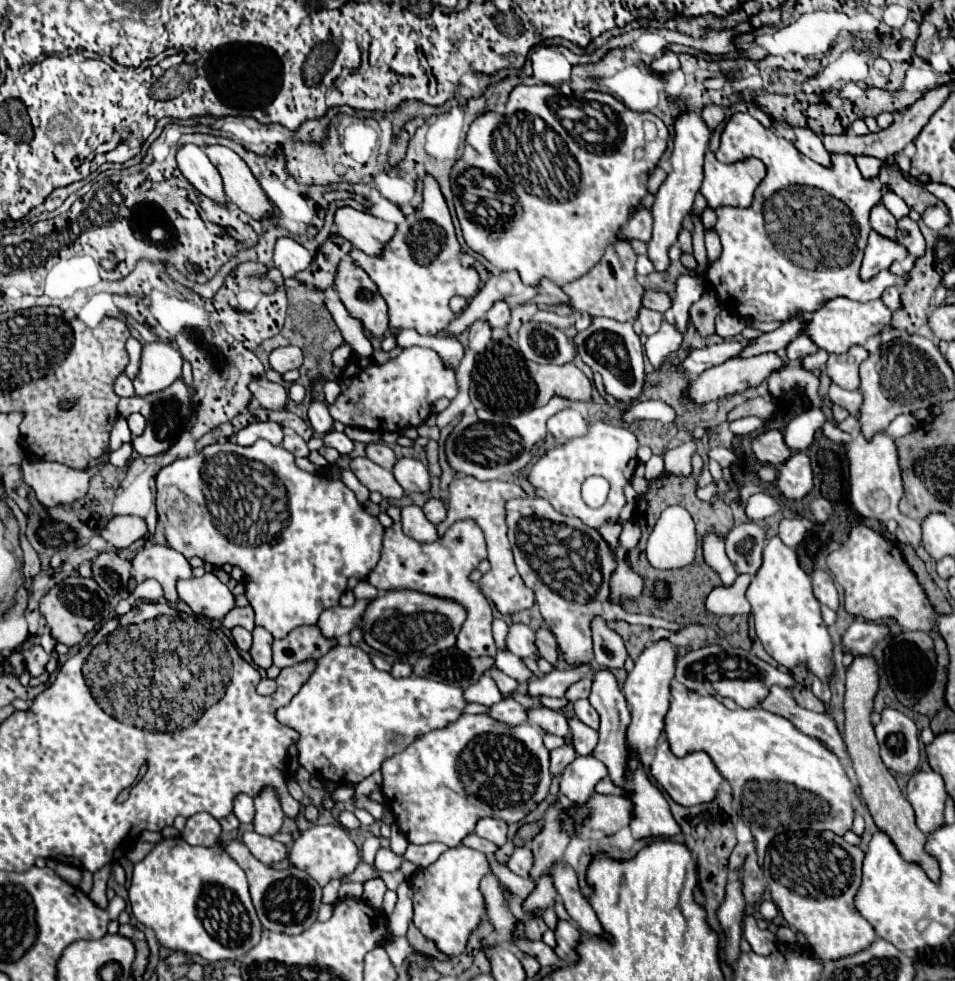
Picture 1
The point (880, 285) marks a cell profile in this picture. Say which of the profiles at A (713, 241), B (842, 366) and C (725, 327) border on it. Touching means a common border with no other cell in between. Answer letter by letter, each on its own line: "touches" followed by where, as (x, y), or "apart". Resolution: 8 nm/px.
A: touches (720, 244)
B: apart
C: touches (733, 312)

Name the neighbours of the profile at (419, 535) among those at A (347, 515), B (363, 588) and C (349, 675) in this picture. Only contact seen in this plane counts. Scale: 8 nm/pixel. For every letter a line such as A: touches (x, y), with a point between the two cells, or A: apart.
A: apart
B: apart
C: apart

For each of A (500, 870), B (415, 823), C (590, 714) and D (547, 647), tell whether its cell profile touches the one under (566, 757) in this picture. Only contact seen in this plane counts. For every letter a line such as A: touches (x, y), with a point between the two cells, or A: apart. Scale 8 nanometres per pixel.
A: apart
B: touches (548, 764)
C: apart
D: apart

